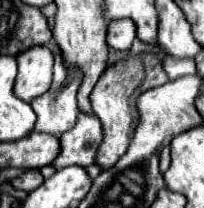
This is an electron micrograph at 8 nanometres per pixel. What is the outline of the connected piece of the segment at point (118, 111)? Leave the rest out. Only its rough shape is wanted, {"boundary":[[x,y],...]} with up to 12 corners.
{"boundary":[[156,53],[126,57],[90,95],[110,169],[138,125],[136,97],[168,81]]}

